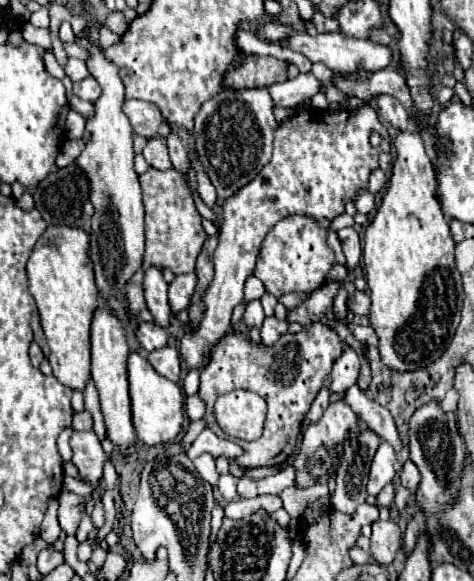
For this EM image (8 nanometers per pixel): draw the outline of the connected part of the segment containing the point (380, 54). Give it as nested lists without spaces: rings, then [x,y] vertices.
[[[267,22],[261,26],[261,38],[271,40],[271,42],[285,42],[291,50],[305,54],[311,62],[323,62],[331,72],[339,74],[339,76],[351,76],[355,74],[359,68],[365,72],[379,72],[383,68],[387,68],[391,64],[393,58],[393,50],[389,46],[383,46],[379,42],[373,40],[359,40],[359,38],[351,38],[345,34],[317,34],[317,36],[309,36],[307,32],[297,32],[289,26],[283,26],[279,22]]]

